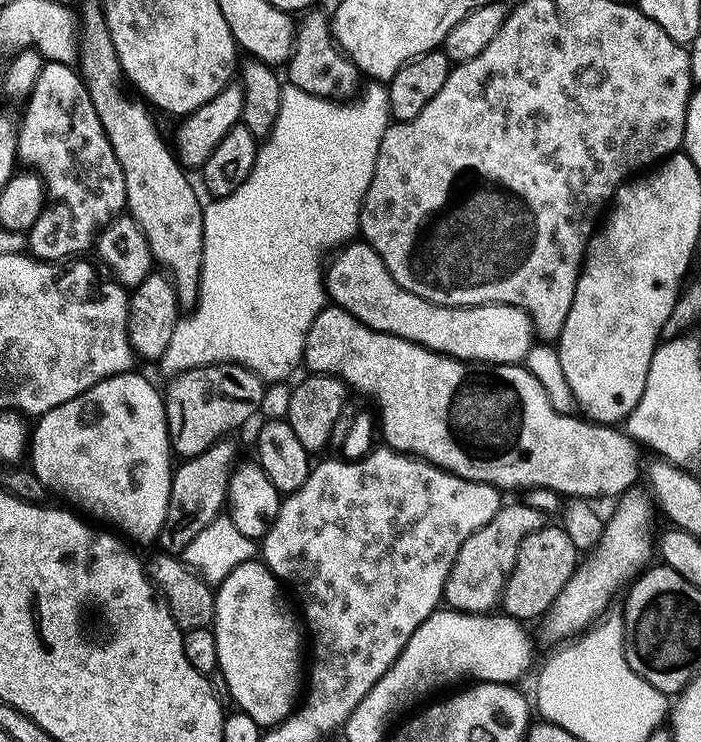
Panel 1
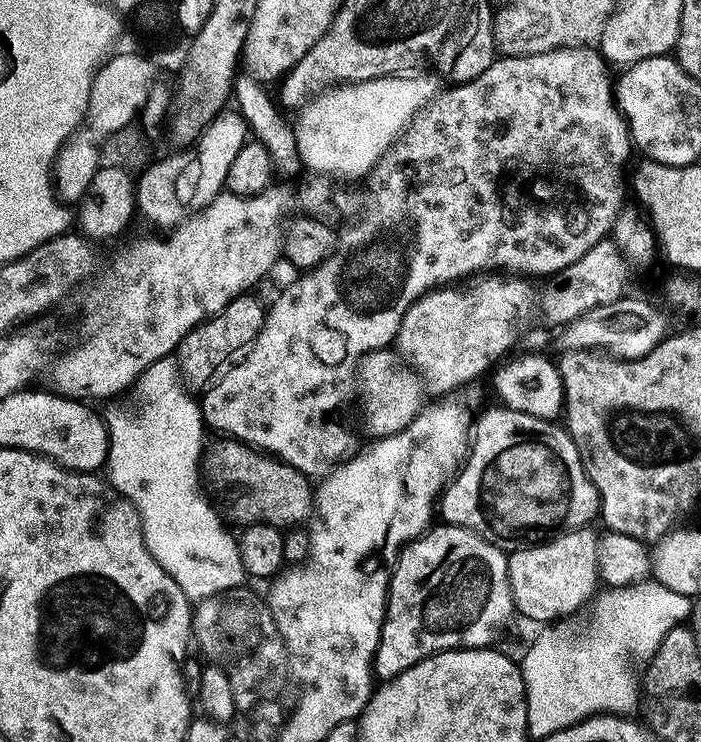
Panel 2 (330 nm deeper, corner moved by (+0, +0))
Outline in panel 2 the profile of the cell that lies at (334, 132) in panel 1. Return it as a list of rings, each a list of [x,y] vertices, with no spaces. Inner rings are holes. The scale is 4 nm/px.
[[[424,74],[383,76],[377,80],[359,80],[356,84],[338,84],[312,97],[299,109],[297,116],[300,117],[294,120],[301,165],[305,169],[313,168],[324,178],[337,176],[340,180],[356,180],[359,176],[367,177],[380,157],[387,154],[389,146],[399,140],[415,116],[438,94],[437,77],[420,75]]]

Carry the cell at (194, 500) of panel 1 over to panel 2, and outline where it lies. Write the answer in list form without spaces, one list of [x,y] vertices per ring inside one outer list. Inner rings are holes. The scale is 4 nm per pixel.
[[[216,438],[210,444],[203,453],[202,464],[205,469],[208,467],[212,471],[212,488],[216,491],[217,500],[215,503],[229,521],[232,519],[239,526],[269,524],[287,530],[303,525],[313,515],[313,481],[294,470],[294,466],[240,440]]]

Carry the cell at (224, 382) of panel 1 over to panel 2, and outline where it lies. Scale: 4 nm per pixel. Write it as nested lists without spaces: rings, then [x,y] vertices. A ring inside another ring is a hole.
[[[256,294],[235,296],[220,313],[210,317],[209,320],[205,320],[202,324],[194,326],[194,330],[190,330],[190,334],[186,334],[186,338],[182,338],[182,342],[176,348],[174,357],[178,367],[180,367],[181,377],[189,389],[203,390],[207,388],[209,384],[213,383],[217,373],[237,353],[247,349],[248,345],[256,341],[264,325],[266,304],[265,301],[262,302],[258,297],[252,295]]]

